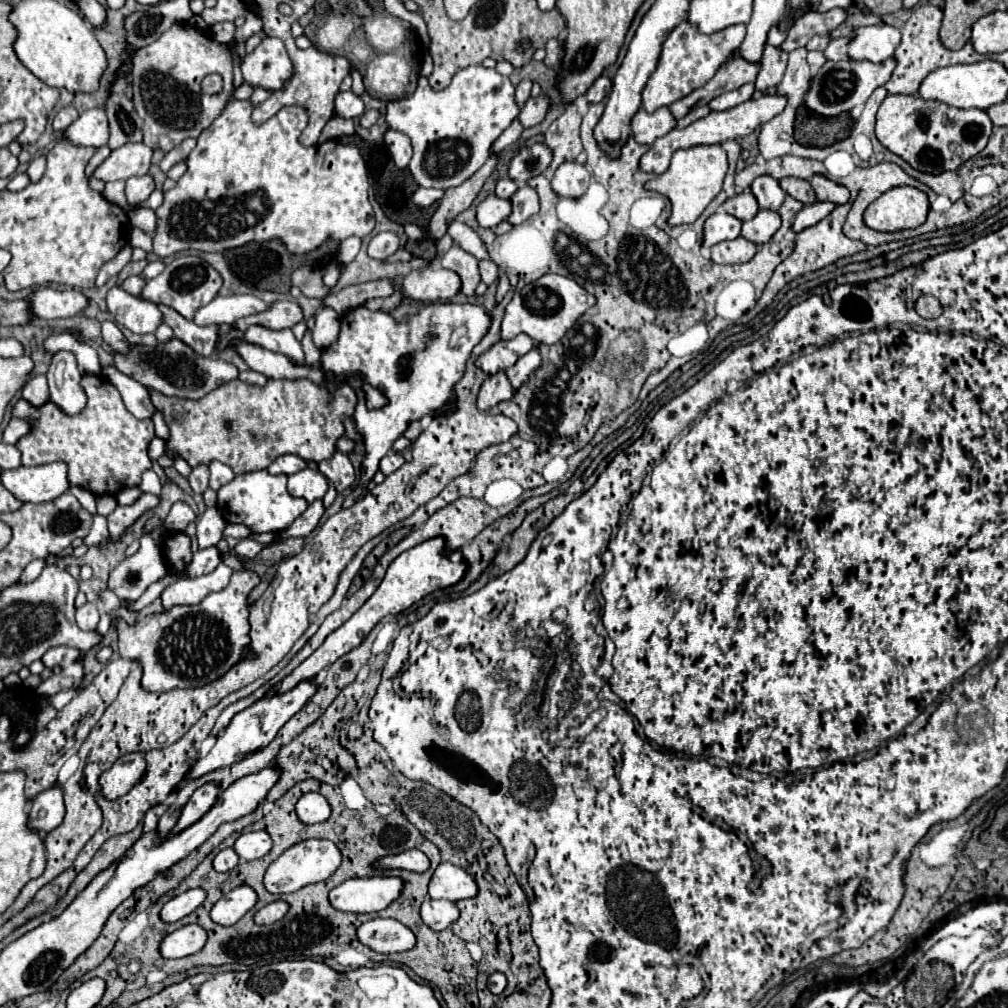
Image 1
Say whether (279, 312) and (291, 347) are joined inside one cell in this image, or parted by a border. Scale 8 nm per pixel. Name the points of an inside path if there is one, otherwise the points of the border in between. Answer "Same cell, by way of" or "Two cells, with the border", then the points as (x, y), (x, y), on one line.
Two cells, with the border (245, 332), (254, 324), (261, 324), (272, 330), (292, 329)

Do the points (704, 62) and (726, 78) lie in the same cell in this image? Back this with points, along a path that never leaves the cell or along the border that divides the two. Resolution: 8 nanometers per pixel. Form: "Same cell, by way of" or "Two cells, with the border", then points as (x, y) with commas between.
Two cells, with the border (669, 107), (674, 102), (680, 100), (680, 98), (684, 98), (684, 96), (688, 96), (694, 90), (708, 84), (718, 73), (718, 70), (737, 55)

